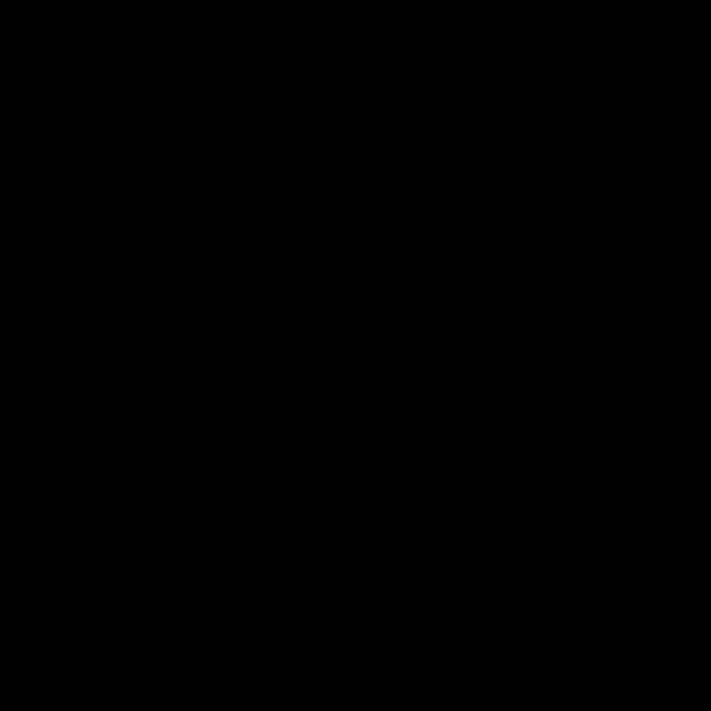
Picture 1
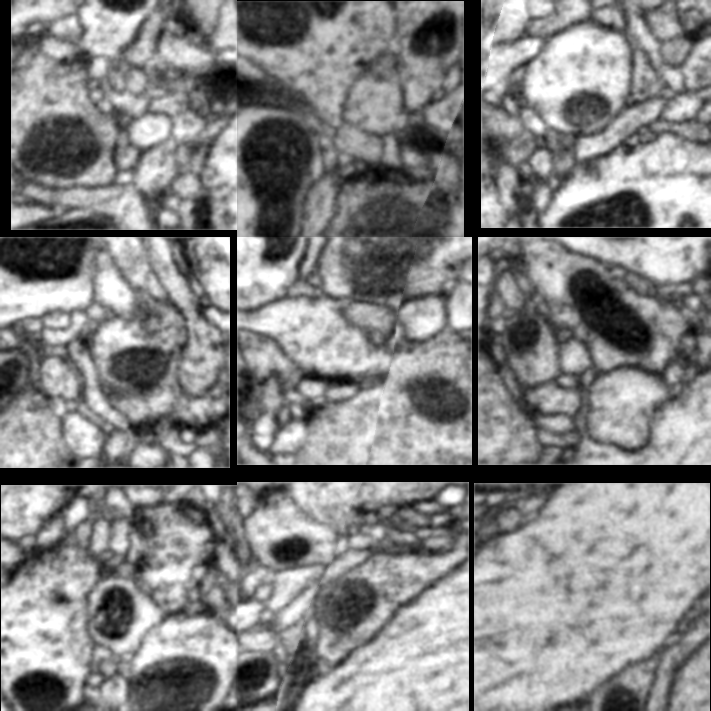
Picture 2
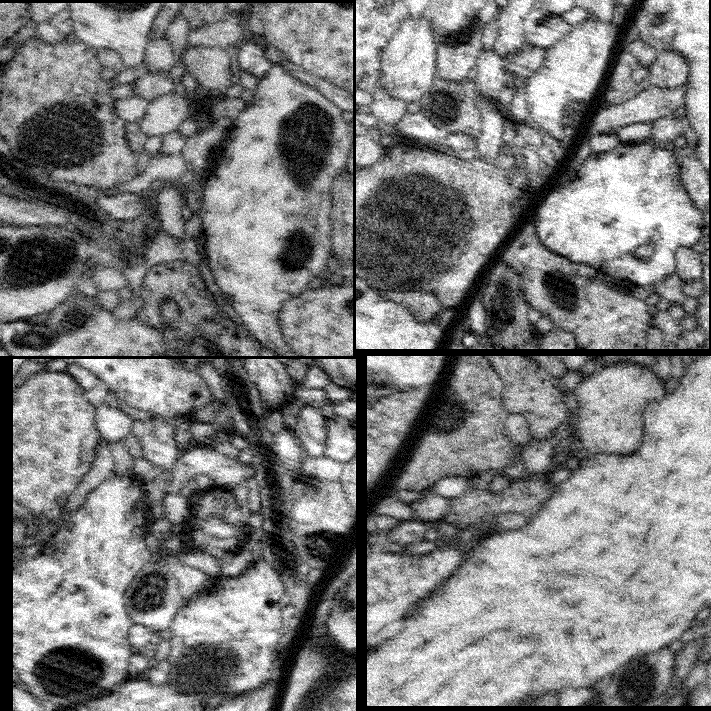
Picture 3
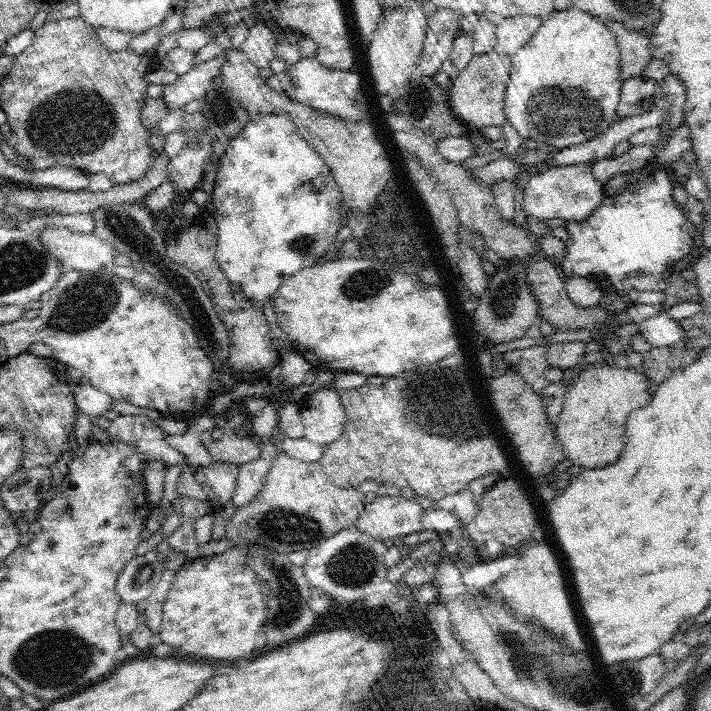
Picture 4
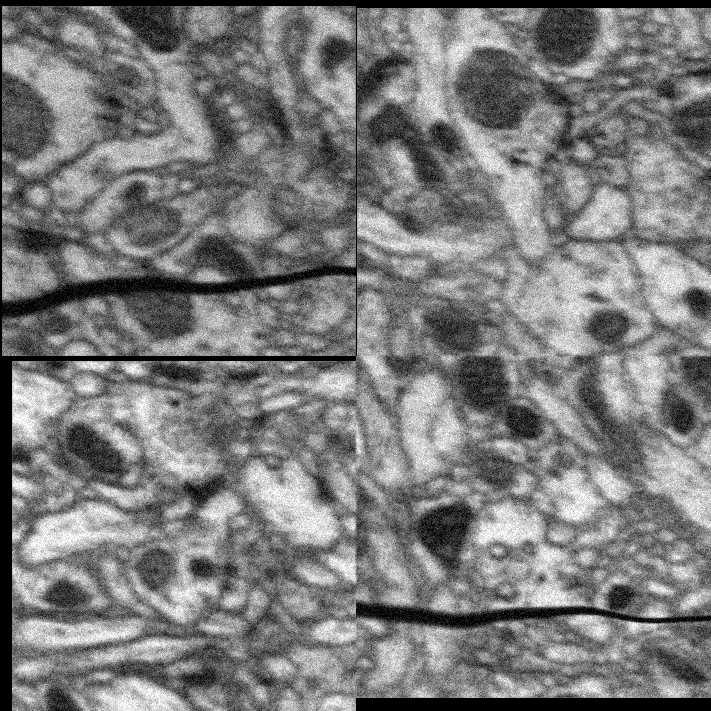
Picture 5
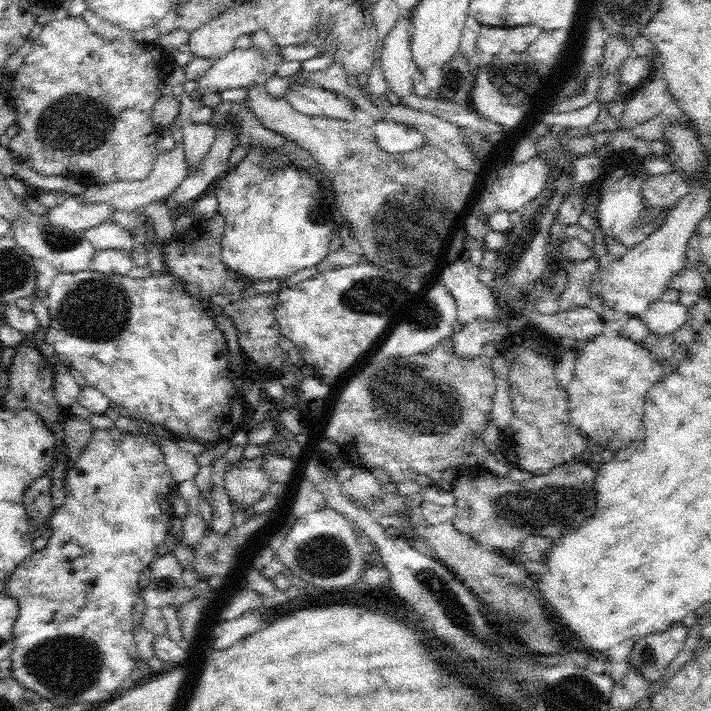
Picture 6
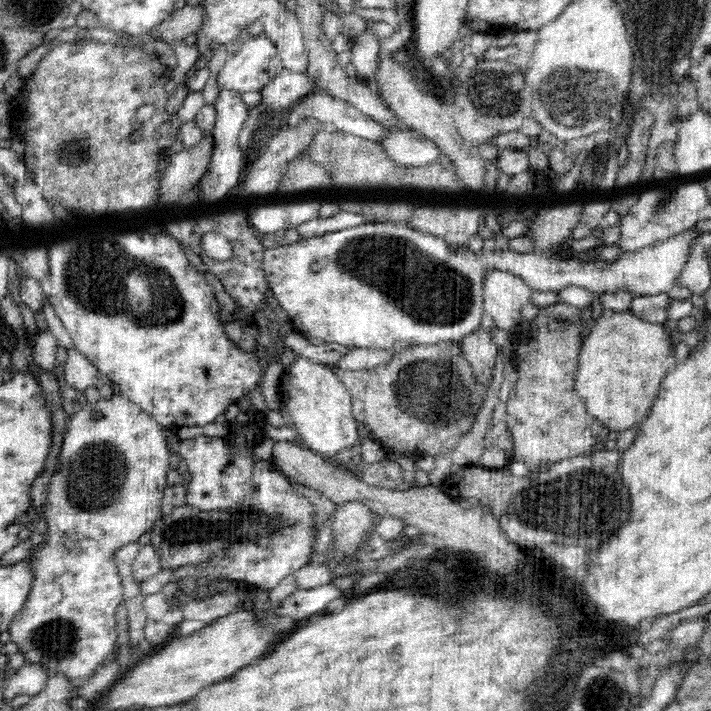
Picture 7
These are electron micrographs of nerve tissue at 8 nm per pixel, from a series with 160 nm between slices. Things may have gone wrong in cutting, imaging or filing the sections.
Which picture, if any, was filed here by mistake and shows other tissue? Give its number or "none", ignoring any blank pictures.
5

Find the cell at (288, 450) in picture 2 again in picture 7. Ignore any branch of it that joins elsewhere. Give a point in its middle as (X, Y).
(318, 400)

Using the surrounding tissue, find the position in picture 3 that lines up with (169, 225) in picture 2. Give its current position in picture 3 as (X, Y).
(168, 224)

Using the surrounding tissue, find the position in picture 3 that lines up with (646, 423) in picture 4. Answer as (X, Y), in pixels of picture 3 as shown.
(664, 405)

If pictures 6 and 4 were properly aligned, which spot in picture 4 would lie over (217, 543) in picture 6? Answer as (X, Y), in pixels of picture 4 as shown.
(203, 527)

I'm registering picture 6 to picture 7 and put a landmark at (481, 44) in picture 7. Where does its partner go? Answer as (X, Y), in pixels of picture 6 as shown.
(495, 35)

